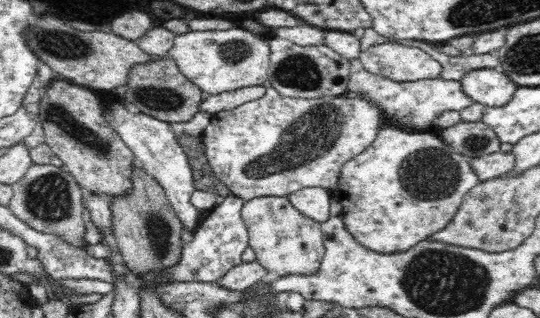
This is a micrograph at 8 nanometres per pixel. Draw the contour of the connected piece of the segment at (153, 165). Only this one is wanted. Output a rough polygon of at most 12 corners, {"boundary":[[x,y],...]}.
{"boundary":[[107,102],[107,122],[165,188],[189,232],[193,174],[170,123]]}

